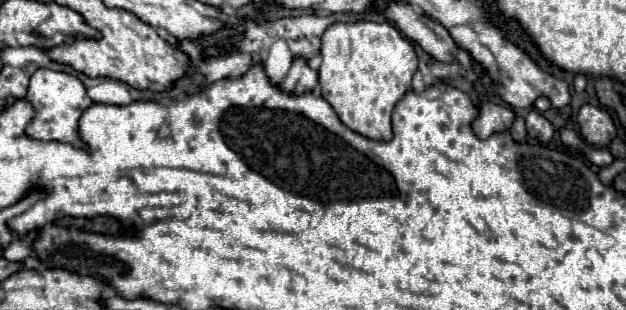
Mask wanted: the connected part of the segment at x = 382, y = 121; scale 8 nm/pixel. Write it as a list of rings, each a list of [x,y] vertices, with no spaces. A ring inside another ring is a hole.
[[[333,22],[321,38],[321,56],[323,64],[319,68],[319,86],[321,96],[335,108],[339,120],[353,132],[371,138],[371,140],[389,140],[391,132],[391,112],[395,104],[411,88],[411,78],[417,70],[417,54],[409,40],[389,22]]]

